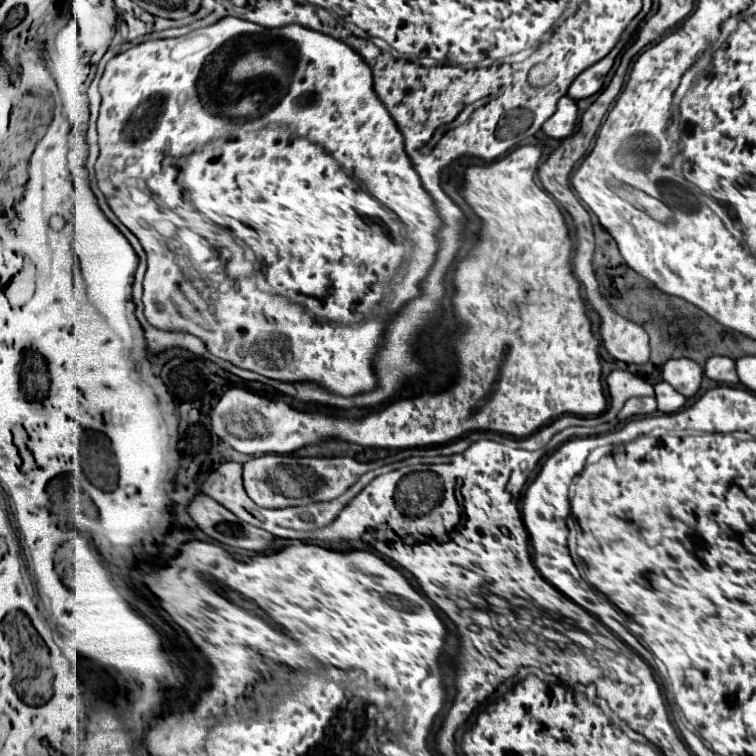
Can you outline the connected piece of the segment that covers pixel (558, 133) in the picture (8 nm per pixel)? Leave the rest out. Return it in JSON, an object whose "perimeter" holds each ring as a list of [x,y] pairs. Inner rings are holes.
{"perimeter":[[[563,97],[557,103],[557,111],[543,123],[541,131],[547,137],[563,139],[569,137],[577,127],[577,105],[571,97]]]}

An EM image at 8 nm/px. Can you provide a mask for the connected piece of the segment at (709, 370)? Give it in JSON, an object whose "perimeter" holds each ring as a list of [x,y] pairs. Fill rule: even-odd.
{"perimeter":[[[711,357],[711,359],[707,359],[705,375],[713,381],[719,381],[719,383],[729,383],[729,385],[739,383],[737,371],[735,371],[735,361],[729,359],[729,357]]]}

